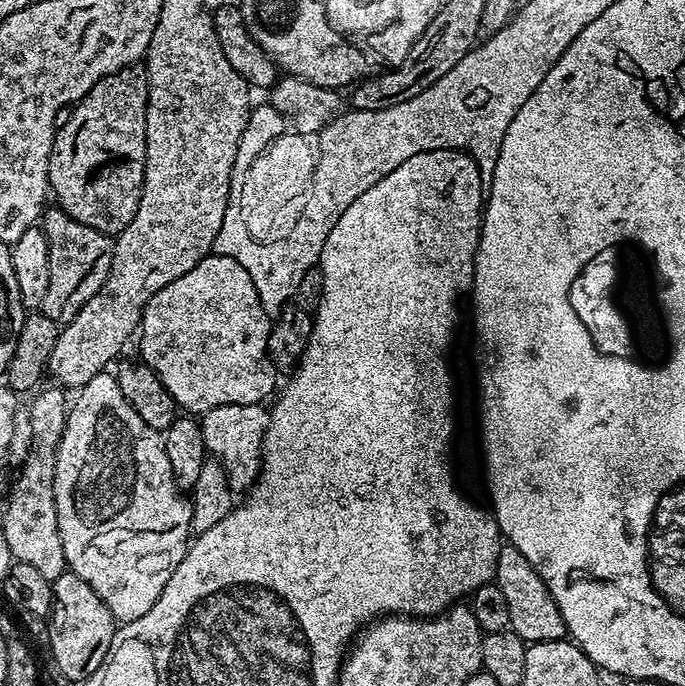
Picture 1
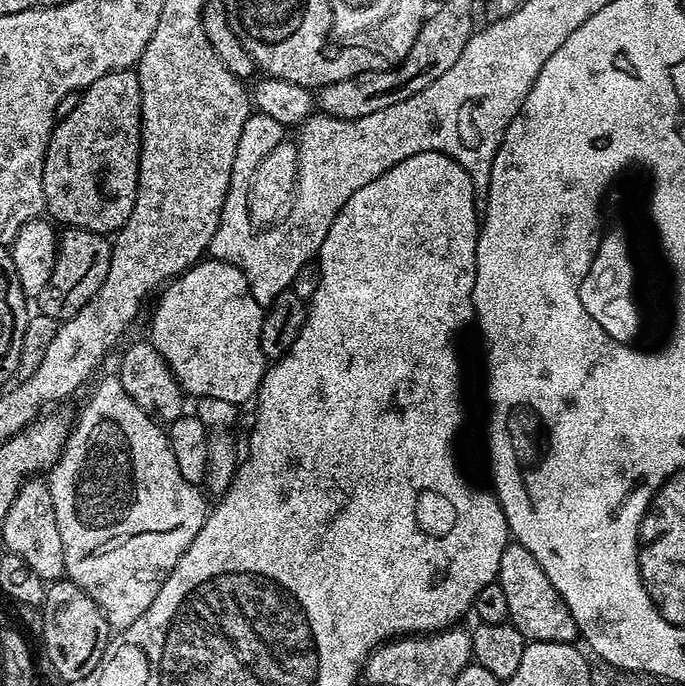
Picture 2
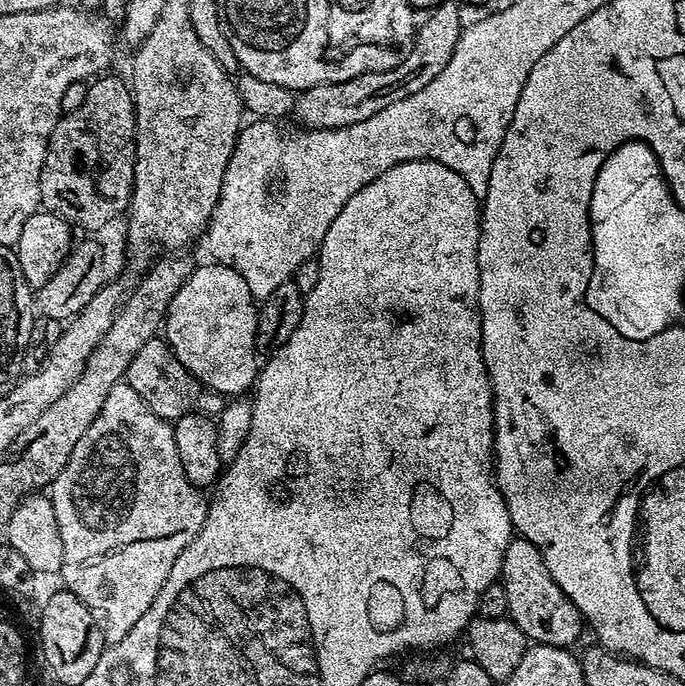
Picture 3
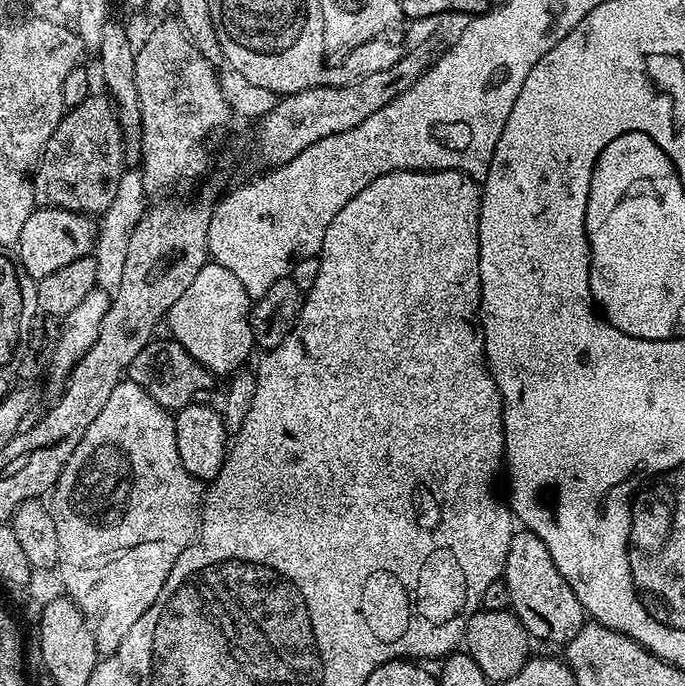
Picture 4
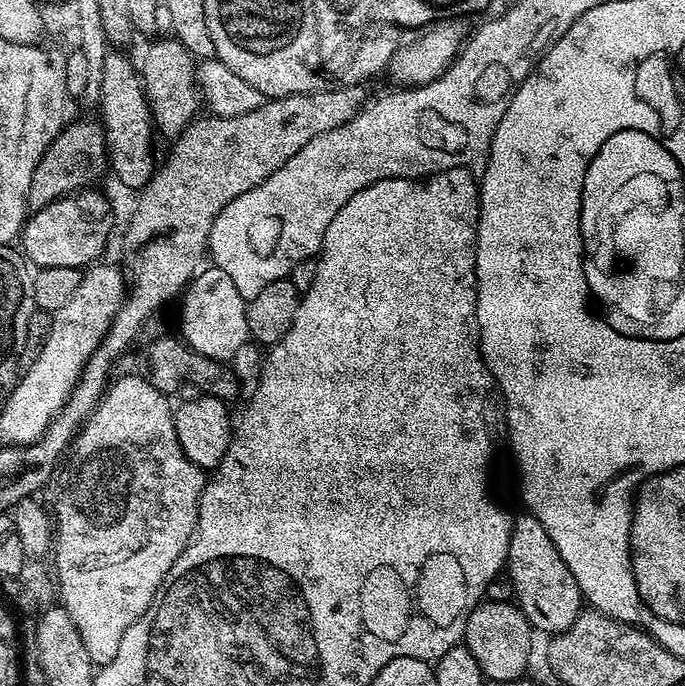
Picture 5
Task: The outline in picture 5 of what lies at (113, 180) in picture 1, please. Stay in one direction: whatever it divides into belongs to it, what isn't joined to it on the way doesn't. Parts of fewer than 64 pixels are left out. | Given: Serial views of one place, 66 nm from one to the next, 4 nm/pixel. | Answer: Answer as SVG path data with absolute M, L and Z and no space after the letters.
M99 119L65 123L54 142L50 142L50 146L42 154L34 170L34 178L30 178L30 191L27 195L29 211L37 212L60 196L83 192L99 185L96 183L103 178L104 172L106 176L108 171L108 147Z

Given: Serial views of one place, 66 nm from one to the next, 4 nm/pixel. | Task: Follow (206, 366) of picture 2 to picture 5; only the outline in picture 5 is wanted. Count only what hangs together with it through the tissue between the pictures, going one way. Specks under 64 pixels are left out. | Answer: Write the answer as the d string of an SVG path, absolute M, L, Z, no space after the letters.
M218 266L201 269L185 289L180 303L181 339L204 357L230 362L239 347L249 343L245 295L235 287L231 272Z

